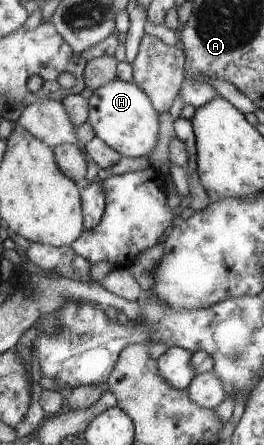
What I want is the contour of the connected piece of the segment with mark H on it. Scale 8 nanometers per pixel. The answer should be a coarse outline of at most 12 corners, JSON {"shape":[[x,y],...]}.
{"shape":[[115,78],[92,91],[86,122],[119,155],[155,146],[157,112]]}

